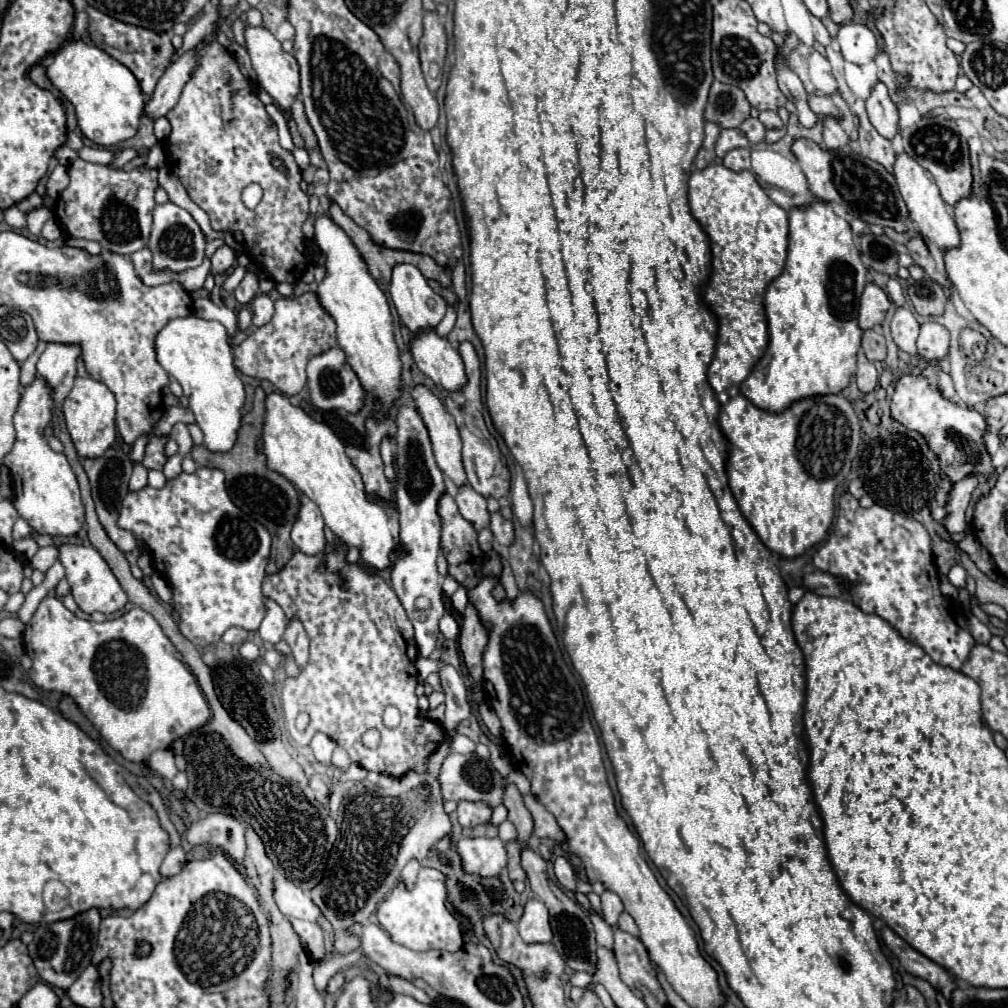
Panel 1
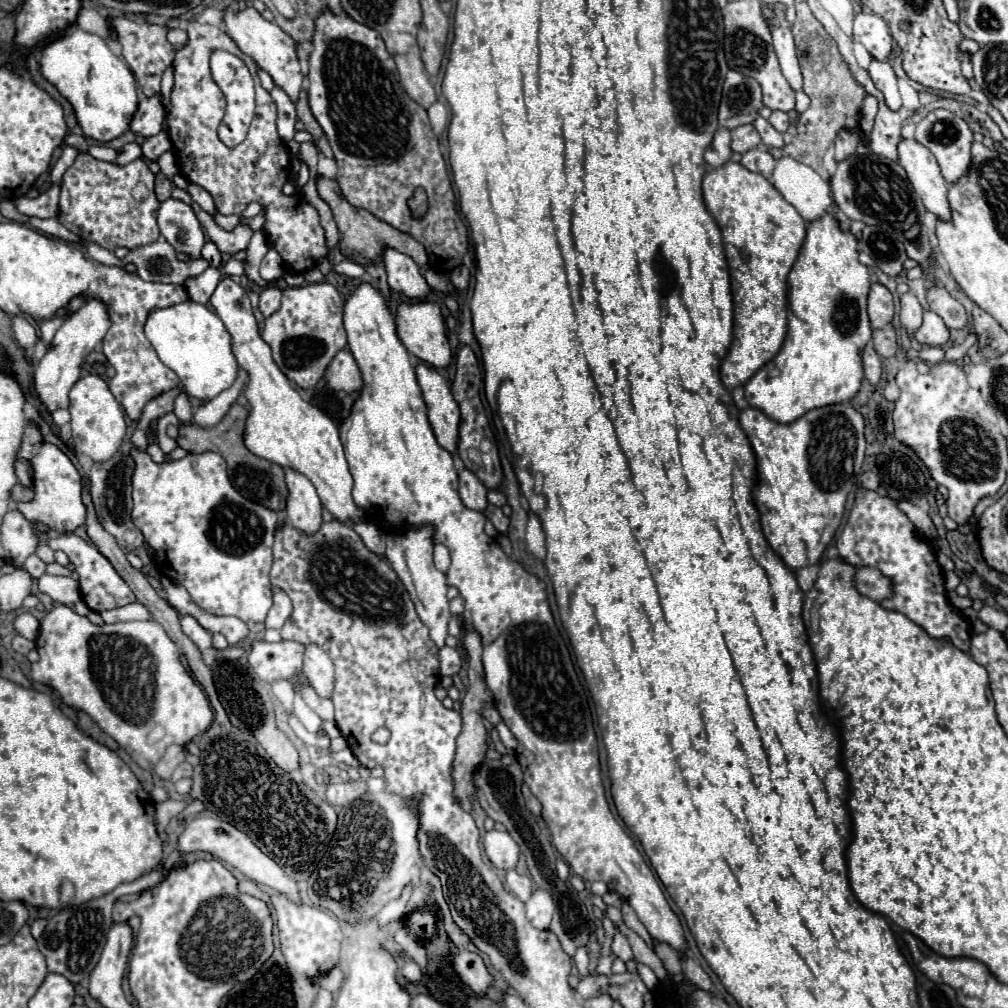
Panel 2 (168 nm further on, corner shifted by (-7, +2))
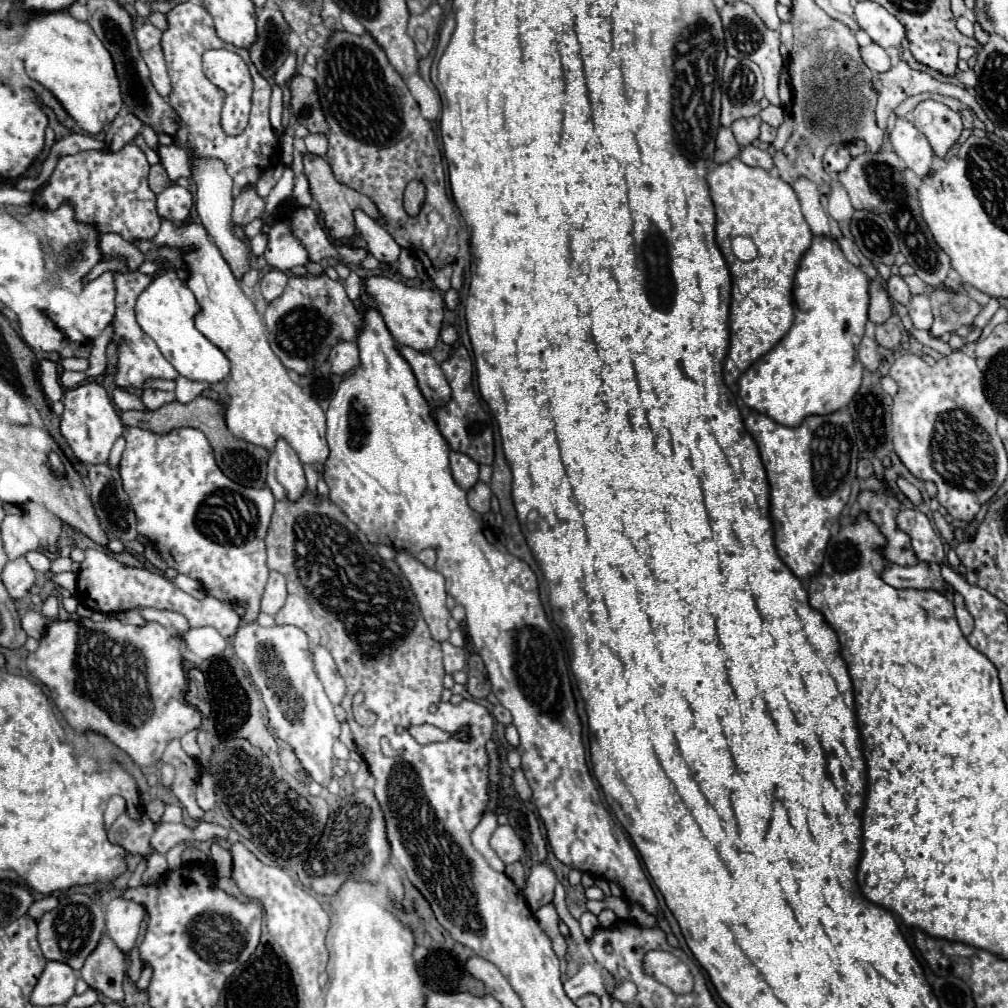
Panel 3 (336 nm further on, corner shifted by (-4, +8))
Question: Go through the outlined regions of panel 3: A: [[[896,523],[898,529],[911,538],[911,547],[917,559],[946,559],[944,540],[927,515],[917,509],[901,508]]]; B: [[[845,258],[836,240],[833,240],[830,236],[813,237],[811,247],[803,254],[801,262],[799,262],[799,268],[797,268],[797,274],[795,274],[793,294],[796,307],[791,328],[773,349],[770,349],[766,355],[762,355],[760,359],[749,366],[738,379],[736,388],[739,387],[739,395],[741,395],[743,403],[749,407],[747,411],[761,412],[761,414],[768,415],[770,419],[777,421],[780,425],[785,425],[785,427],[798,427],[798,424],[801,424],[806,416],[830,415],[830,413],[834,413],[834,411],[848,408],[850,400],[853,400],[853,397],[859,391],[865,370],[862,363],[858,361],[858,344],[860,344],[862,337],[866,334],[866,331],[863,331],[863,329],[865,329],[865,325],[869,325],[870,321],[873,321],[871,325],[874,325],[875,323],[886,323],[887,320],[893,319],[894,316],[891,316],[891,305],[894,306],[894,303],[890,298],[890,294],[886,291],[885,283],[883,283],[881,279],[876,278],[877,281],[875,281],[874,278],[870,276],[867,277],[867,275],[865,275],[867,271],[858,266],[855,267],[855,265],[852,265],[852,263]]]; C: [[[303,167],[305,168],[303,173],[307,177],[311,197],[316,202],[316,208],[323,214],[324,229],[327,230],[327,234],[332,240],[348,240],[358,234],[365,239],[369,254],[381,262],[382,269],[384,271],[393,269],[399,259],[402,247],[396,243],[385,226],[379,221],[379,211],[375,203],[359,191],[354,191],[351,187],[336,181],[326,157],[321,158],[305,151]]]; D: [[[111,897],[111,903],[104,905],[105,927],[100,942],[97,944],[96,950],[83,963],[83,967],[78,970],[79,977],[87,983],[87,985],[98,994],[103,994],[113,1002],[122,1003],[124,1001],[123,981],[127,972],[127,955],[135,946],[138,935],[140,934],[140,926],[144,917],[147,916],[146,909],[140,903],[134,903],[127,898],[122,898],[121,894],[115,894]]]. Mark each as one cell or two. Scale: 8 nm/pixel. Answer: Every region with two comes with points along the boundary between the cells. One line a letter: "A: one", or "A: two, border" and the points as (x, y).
A: one
B: two, border (871, 278), (868, 282), (867, 292), (869, 299), (866, 310), (869, 322)
C: two, border (378, 221), (361, 208), (357, 208), (352, 213), (357, 233)
D: two, border (105, 931), (122, 950), (128, 953)

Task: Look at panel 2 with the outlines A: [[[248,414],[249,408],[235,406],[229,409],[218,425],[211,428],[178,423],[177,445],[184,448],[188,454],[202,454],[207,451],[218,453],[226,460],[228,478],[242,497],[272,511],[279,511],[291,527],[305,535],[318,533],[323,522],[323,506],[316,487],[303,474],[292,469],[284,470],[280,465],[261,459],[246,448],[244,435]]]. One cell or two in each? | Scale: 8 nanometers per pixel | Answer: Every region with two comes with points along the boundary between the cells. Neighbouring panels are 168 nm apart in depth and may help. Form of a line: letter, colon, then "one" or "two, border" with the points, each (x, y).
A: two, border (285, 470), (284, 483), (287, 486), (288, 494), (283, 513)

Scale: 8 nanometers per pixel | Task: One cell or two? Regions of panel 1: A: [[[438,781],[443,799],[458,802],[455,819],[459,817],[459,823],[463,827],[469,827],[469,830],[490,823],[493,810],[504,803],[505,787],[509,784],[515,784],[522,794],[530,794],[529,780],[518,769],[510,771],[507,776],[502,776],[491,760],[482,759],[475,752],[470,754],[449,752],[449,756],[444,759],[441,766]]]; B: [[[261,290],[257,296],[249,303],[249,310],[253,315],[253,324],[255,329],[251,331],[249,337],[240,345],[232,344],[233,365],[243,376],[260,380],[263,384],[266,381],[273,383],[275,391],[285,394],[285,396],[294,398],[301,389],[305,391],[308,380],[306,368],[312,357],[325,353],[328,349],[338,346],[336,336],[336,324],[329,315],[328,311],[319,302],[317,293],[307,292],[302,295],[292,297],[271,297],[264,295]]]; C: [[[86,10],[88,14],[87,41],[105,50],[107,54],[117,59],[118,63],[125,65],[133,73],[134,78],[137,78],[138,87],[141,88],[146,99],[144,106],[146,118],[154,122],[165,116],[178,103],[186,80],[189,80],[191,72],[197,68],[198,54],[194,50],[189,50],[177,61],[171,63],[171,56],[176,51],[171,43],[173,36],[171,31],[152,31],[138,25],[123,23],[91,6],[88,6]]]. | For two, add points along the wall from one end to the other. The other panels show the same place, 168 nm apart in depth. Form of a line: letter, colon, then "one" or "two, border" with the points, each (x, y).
A: two, border (458, 802), (460, 800), (480, 801), (484, 802), (492, 810)
B: two, border (274, 299), (272, 317), (266, 323), (256, 328)
C: two, border (171, 63), (158, 78), (147, 99)

